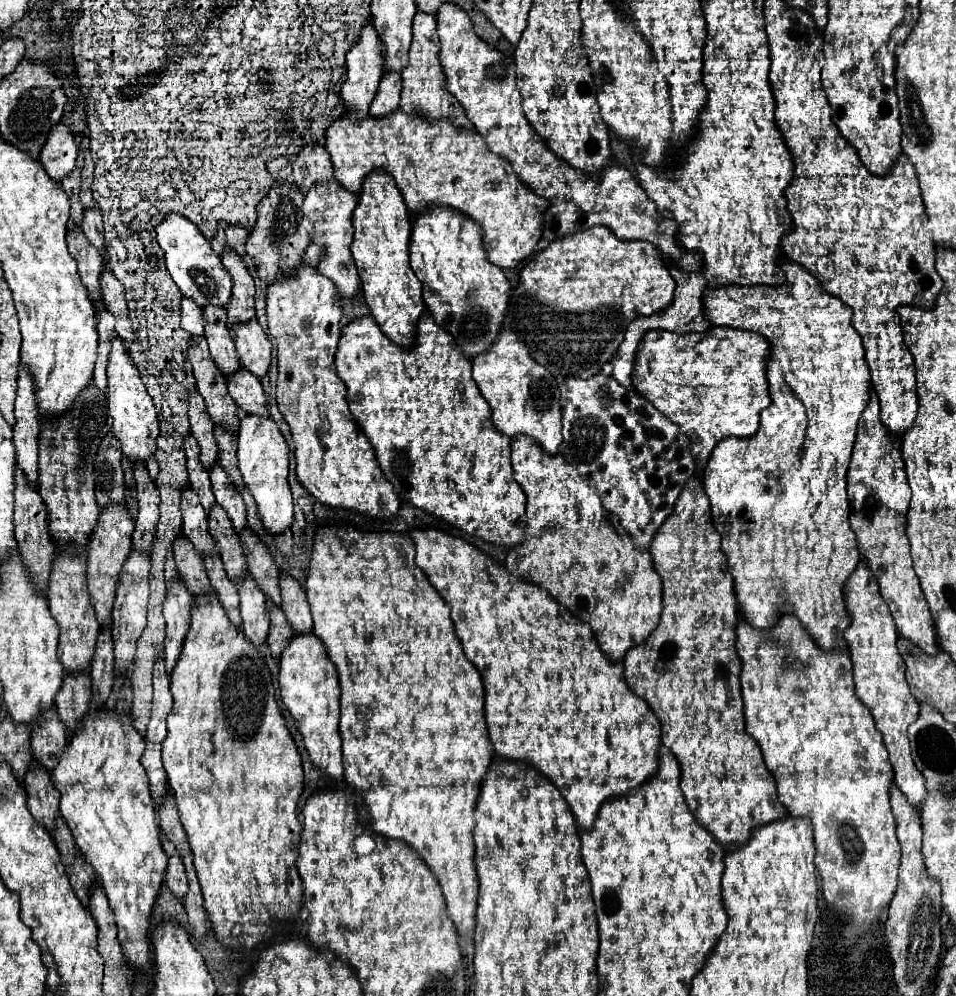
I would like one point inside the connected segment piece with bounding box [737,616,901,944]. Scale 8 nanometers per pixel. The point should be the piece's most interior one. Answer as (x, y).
(830, 764)

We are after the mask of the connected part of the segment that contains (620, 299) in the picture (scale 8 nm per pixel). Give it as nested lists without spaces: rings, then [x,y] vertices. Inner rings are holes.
[[[593,226],[585,232],[571,234],[551,242],[523,270],[519,286],[509,296],[509,326],[529,348],[535,362],[545,366],[553,376],[591,378],[601,372],[625,338],[625,330],[635,316],[659,312],[673,302],[675,280],[671,278],[661,252],[651,242],[619,240],[607,226]]]

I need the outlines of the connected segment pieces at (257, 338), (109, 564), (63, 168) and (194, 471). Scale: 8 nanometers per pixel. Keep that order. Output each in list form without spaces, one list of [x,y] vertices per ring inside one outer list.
[[[257,320],[237,324],[231,330],[233,330],[235,348],[241,366],[249,370],[253,376],[263,378],[271,362],[271,342],[267,334],[261,330]]]
[[[111,506],[109,510],[103,510],[97,522],[97,528],[91,534],[89,542],[89,558],[87,558],[87,586],[91,604],[95,608],[95,616],[101,626],[111,626],[111,610],[115,602],[115,588],[117,580],[123,568],[123,562],[127,562],[131,554],[131,534],[133,534],[133,520],[123,506]]]
[[[57,124],[57,128],[49,132],[49,138],[41,150],[41,164],[51,180],[61,182],[75,168],[77,154],[75,136],[67,126]]]
[[[193,436],[185,440],[185,454],[187,454],[187,470],[189,470],[189,486],[191,490],[201,498],[201,506],[205,506],[205,512],[209,512],[215,506],[215,496],[209,482],[209,472],[205,466],[201,466],[199,460],[199,446]]]

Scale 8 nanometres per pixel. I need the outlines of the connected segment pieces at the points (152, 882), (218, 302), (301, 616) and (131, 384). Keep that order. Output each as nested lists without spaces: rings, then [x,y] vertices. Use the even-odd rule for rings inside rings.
[[[109,710],[89,712],[83,726],[71,736],[57,768],[51,774],[55,788],[61,792],[61,816],[71,828],[73,838],[85,856],[85,862],[95,870],[109,898],[109,904],[115,912],[115,922],[119,928],[119,944],[123,948],[125,960],[137,972],[147,970],[151,966],[147,934],[151,926],[153,906],[161,892],[167,870],[167,856],[159,840],[157,810],[149,794],[145,768],[139,762],[143,750],[145,742],[137,734],[137,730],[133,730],[131,716]]]
[[[169,214],[157,228],[157,242],[165,252],[165,264],[167,270],[173,278],[173,282],[179,286],[181,294],[189,300],[193,300],[199,308],[205,306],[227,306],[231,300],[231,288],[233,282],[229,278],[229,272],[225,270],[225,266],[221,264],[221,258],[213,252],[211,244],[203,238],[203,234],[199,232],[199,228],[179,216],[179,214]]]
[[[281,574],[281,596],[281,610],[285,612],[287,622],[293,628],[293,634],[309,634],[313,630],[313,620],[305,598],[305,590],[291,576]]]
[[[113,334],[113,348],[109,354],[107,378],[109,378],[107,406],[113,418],[113,436],[121,442],[121,450],[131,462],[147,462],[147,458],[151,458],[157,450],[157,436],[159,436],[157,414],[155,414],[153,400],[147,394],[133,360],[127,356],[123,342],[115,334]]]

